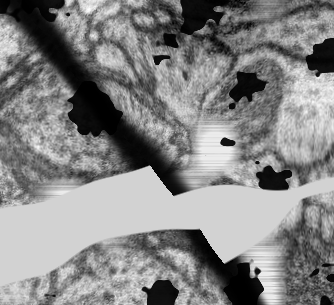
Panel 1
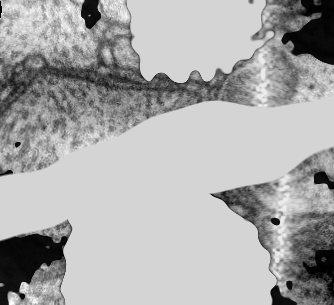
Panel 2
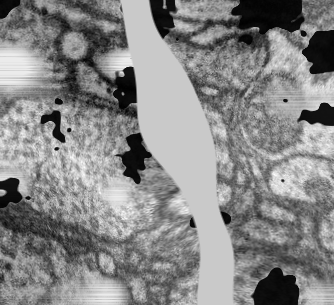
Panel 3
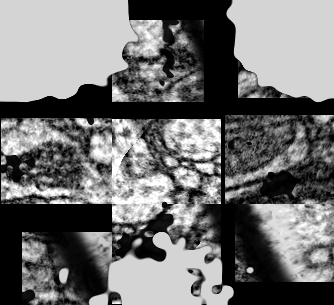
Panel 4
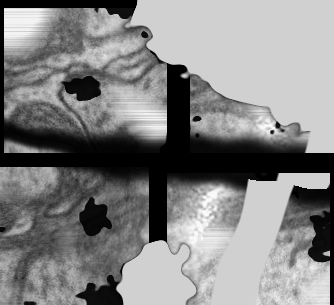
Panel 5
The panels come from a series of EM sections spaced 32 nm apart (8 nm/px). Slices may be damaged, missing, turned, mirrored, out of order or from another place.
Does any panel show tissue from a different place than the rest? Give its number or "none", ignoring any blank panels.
4

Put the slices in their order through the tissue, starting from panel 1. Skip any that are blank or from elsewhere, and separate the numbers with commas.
1, 2, 5, 3

